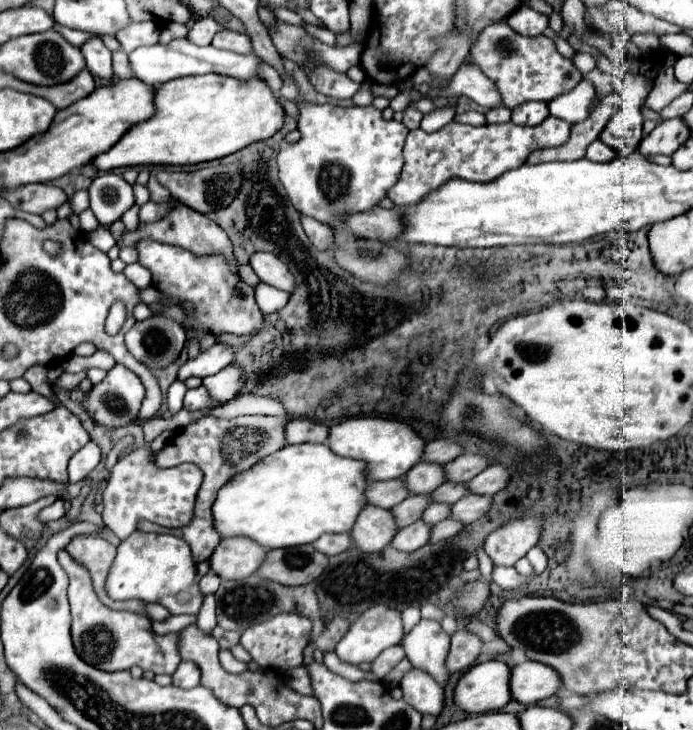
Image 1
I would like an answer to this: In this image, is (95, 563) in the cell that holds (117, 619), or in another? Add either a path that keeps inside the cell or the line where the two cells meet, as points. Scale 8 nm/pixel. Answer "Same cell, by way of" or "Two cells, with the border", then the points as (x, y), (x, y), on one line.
Two cells, with the border (65, 549), (77, 564), (83, 565), (89, 571), (95, 592), (103, 604), (112, 609), (146, 615)

